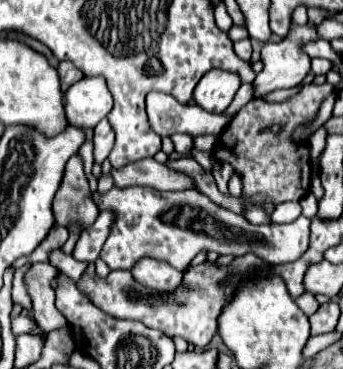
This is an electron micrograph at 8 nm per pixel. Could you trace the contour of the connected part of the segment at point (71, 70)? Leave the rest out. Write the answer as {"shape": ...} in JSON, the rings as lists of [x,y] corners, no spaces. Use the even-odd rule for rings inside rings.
{"shape":[[[62,61],[58,65],[58,75],[60,75],[60,87],[62,87],[62,93],[66,93],[66,89],[70,85],[74,85],[76,81],[80,81],[84,75],[82,71],[78,71],[70,61]]]}

